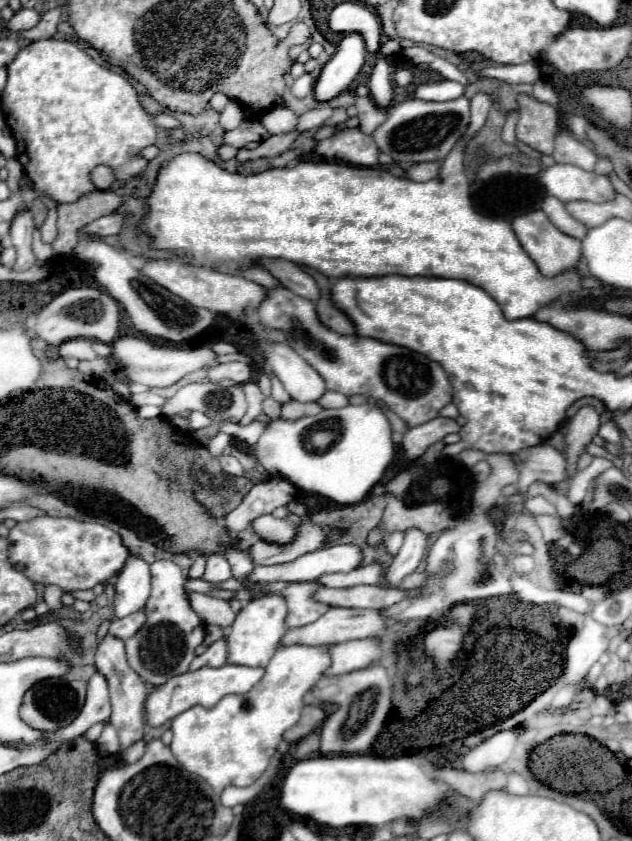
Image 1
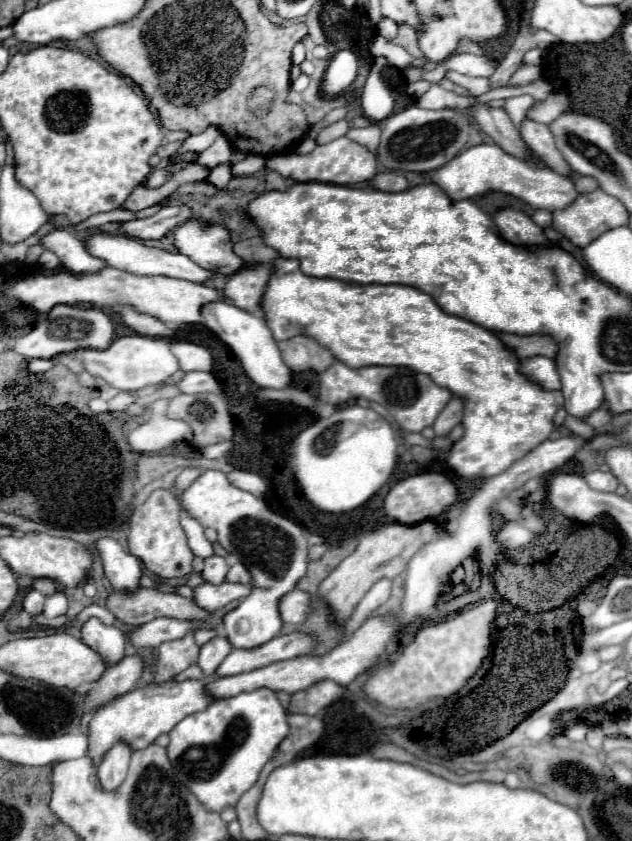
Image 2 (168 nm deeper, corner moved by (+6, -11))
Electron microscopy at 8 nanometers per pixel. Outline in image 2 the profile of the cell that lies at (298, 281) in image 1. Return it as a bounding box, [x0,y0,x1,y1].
[173,221,249,277]

